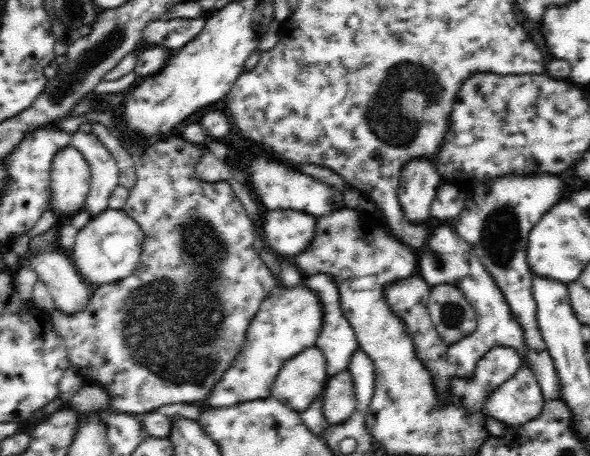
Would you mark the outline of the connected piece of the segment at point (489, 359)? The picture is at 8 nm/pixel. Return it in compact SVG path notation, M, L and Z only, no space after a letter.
M494 347L475 368L474 375L470 377L458 377L450 379L449 399L456 407L461 407L464 412L484 416L484 426L486 434L492 437L502 437L507 432L507 425L487 414L486 401L502 388L502 385L510 380L514 373L521 367L521 356L510 347Z

